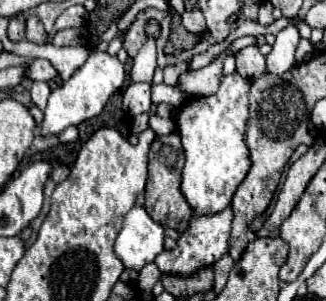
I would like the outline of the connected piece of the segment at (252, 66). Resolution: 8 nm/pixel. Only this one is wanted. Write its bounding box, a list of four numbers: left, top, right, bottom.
[236,46,266,80]

